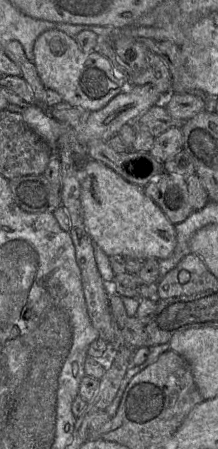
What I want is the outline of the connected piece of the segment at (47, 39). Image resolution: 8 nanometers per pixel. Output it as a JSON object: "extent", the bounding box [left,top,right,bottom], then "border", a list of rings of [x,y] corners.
{"extent":[33,30,127,111],"border":[[[47,30],[39,35],[33,47],[33,63],[45,88],[56,91],[64,102],[84,111],[104,108],[116,95],[127,89],[127,83],[105,56],[98,52],[83,52],[74,38],[59,30]]]}

